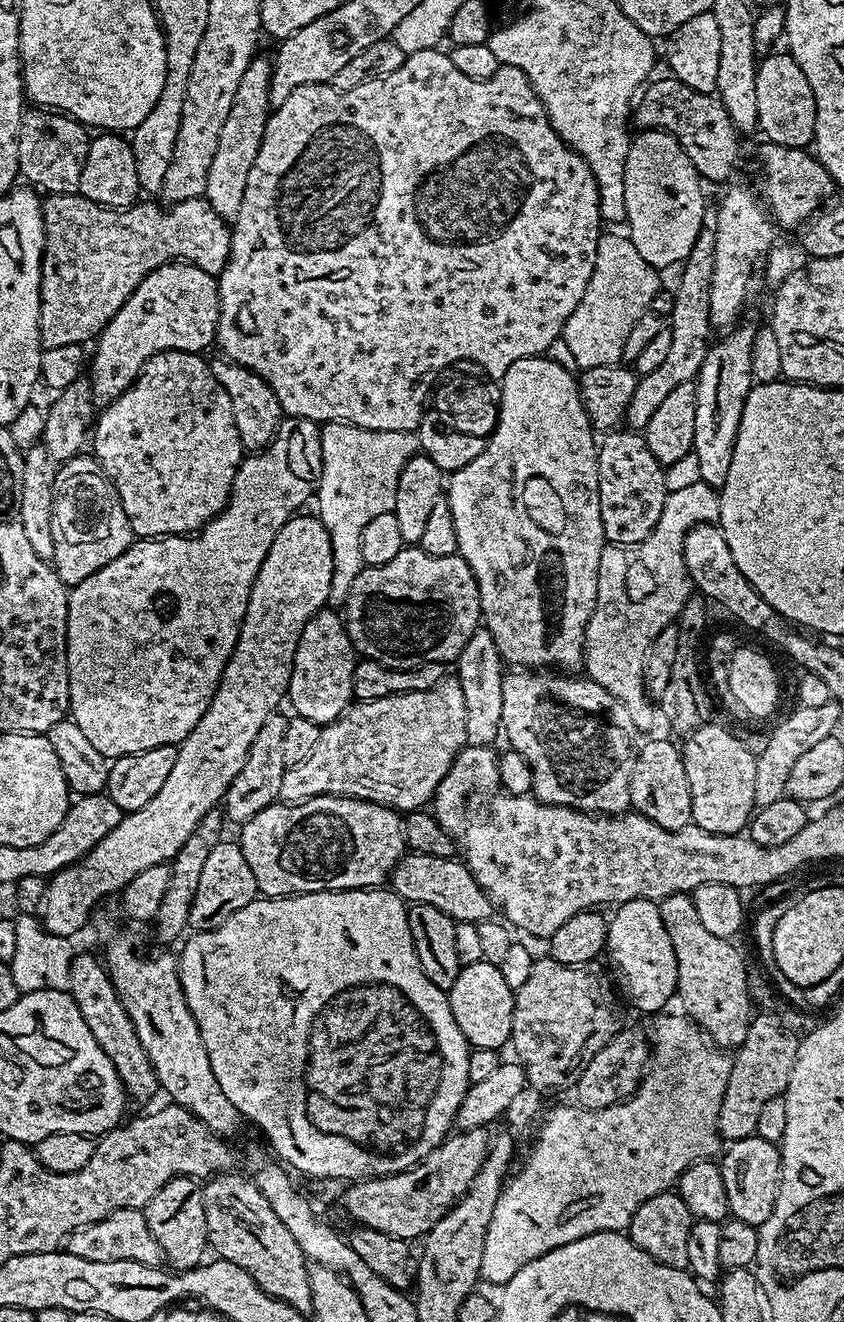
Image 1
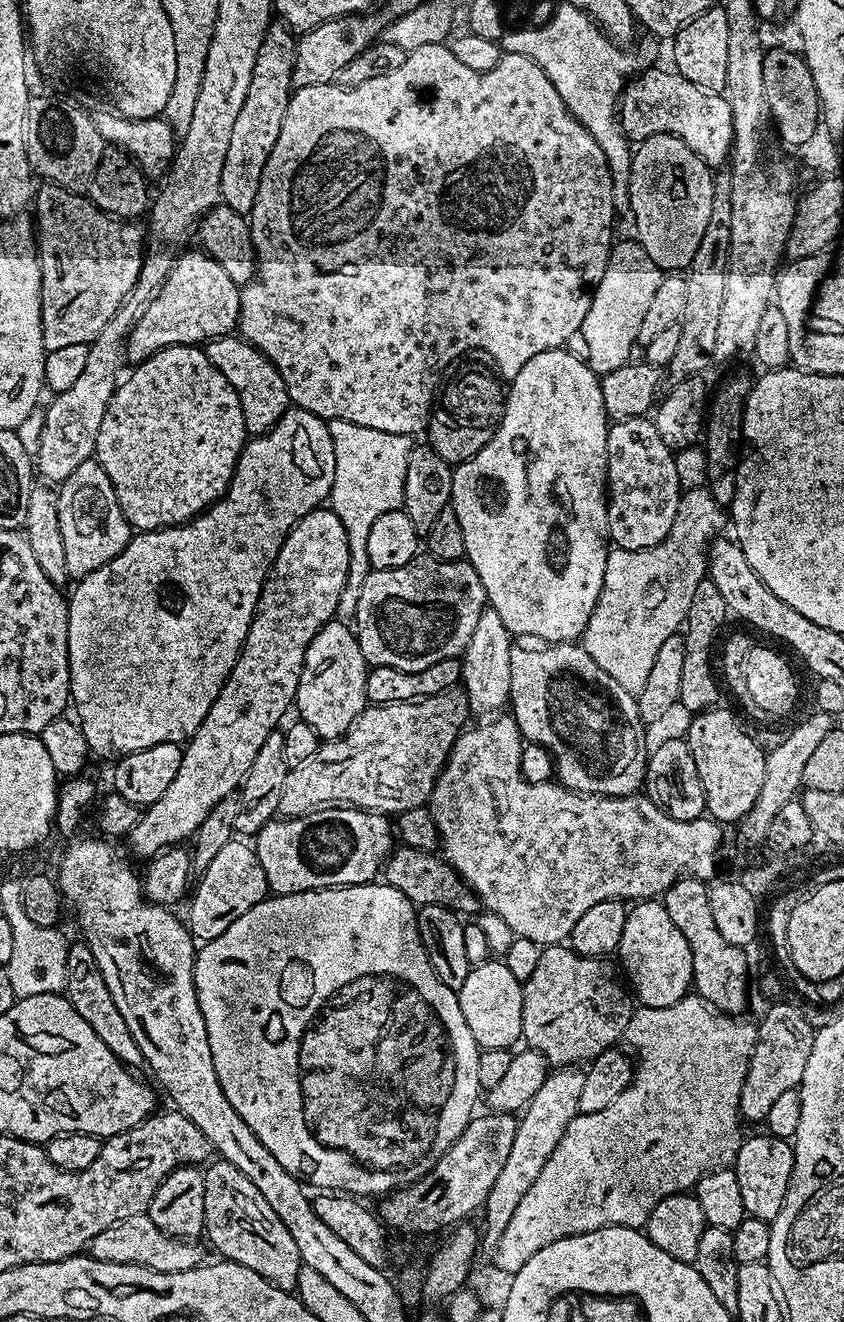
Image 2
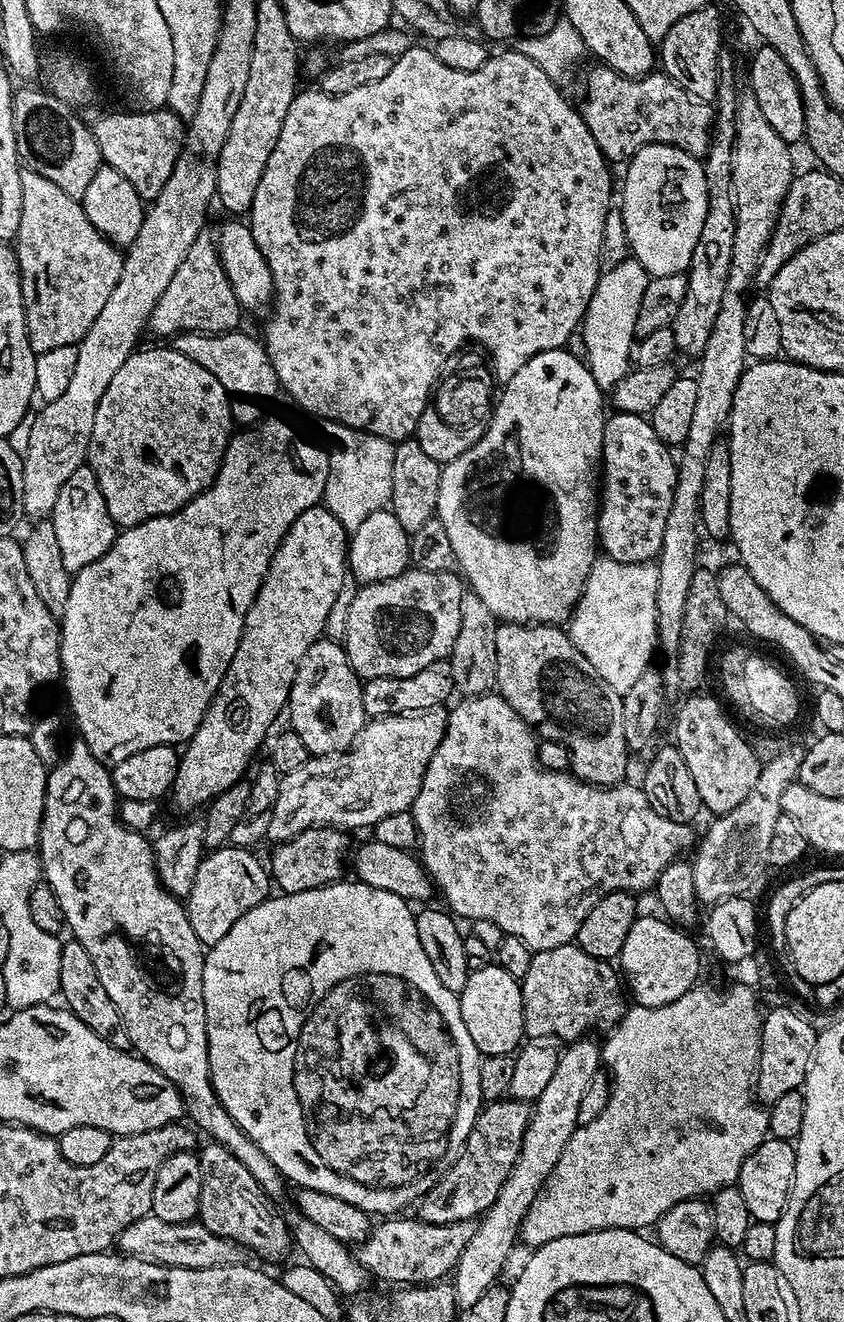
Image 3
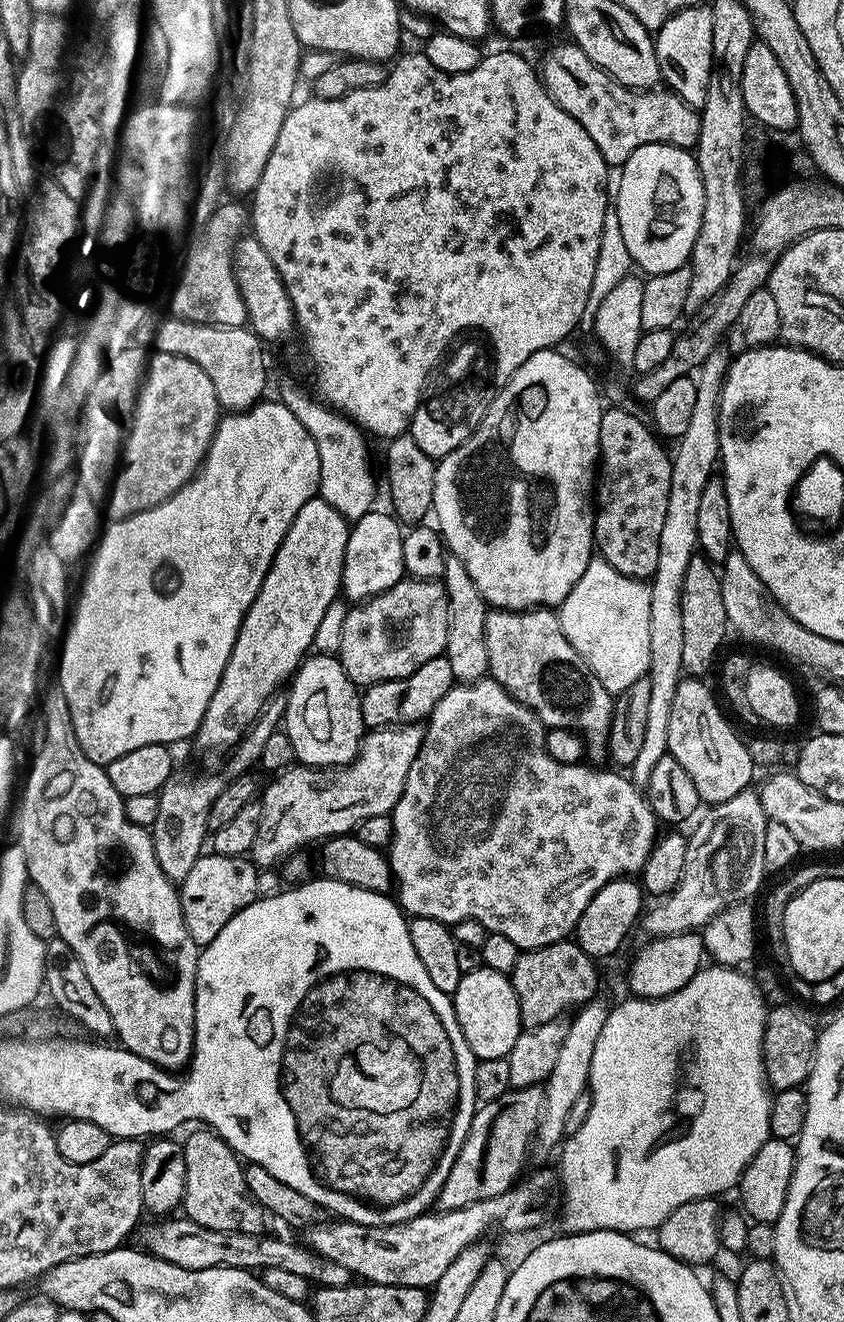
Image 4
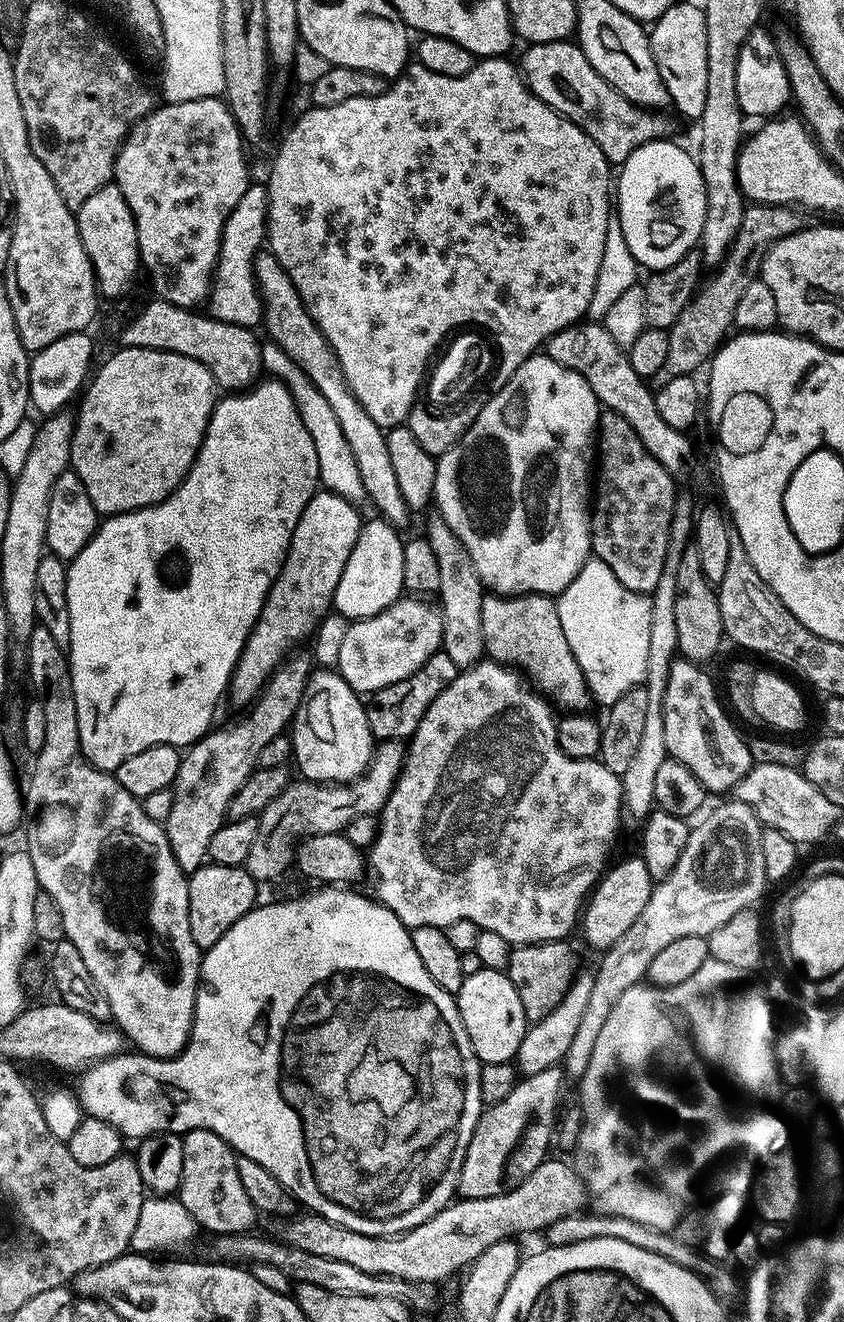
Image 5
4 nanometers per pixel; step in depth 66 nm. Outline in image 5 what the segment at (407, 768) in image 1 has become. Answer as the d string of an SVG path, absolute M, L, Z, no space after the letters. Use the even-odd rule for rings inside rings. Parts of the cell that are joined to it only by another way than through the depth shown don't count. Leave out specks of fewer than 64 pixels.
M382 740L375 745L372 760L368 763L363 776L347 784L326 784L323 782L313 782L311 780L301 779L300 784L296 782L289 783L284 792L270 802L264 811L258 817L258 834L254 837L254 843L250 846L250 854L246 854L243 867L247 870L254 870L258 874L258 882L268 882L276 880L283 874L287 868L293 867L296 859L296 845L306 836L317 836L318 834L330 834L331 832L340 832L350 821L359 816L370 816L379 813L383 808L388 795L396 784L396 779L400 776L400 769L404 766L404 757L406 748L399 740Z

